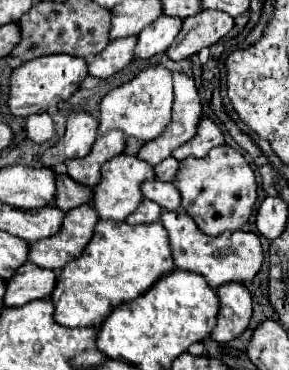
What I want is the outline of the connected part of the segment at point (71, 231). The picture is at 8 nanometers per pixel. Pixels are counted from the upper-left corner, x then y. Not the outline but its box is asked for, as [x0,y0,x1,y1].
[29,204,99,272]

